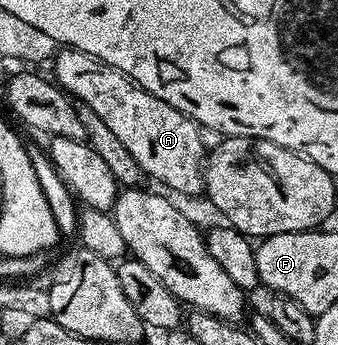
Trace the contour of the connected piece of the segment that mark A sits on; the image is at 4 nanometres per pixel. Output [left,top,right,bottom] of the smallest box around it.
[50,46,206,196]

